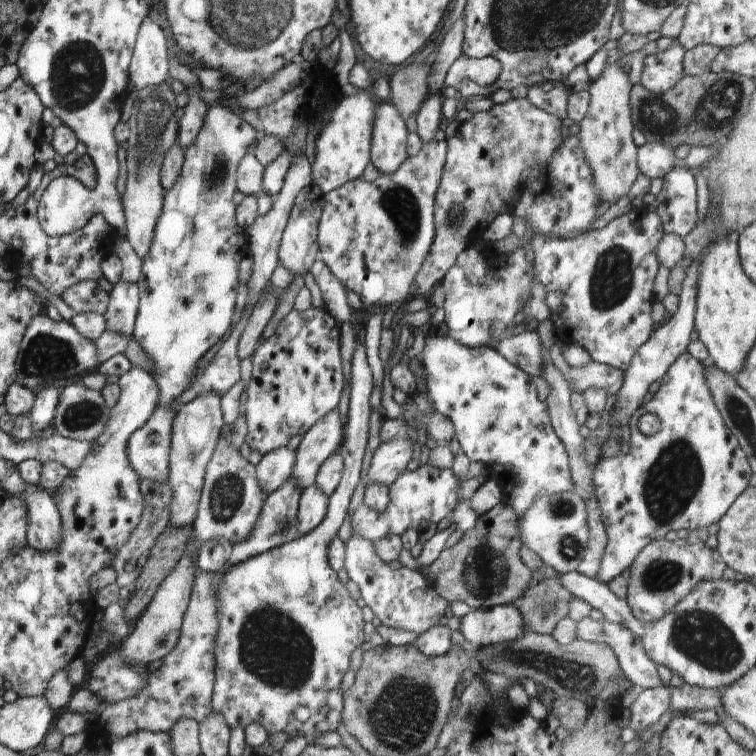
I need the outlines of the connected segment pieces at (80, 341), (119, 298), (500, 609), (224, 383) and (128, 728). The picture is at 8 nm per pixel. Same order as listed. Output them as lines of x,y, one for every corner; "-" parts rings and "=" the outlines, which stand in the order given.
42,312
30,319
23,334
15,362
17,366
15,382
20,386
28,387
36,394
58,380
74,378
96,368
96,364
100,366
96,355
95,343
81,335
72,323
64,319
54,321
48,317
47,313
=
118,282
109,293
109,303
103,317
106,330
130,337
135,327
139,307
139,288
137,283
=
514,604
470,610
461,618
460,632
477,649
509,643
526,631
523,616
=
251,307
244,316
237,322
237,325
232,330
232,334
220,344
220,348
208,365
200,372
200,375
196,376
196,380
191,383
191,385
177,398
177,404
173,407
175,412
187,402
194,400
195,398
207,395
208,393
216,393
220,398
223,394
226,394
232,386
234,386
238,381
240,381
240,359
237,353
237,344
239,343
239,338
241,337
242,331
246,326
247,320
249,319
250,313
254,307
=
222,571
197,572
176,646
162,659
162,665
150,672
146,686
133,697
108,703
97,714
97,723
110,736
124,738
138,731
170,733
178,719
202,722
212,712
216,667
214,641
219,629
217,592
222,579

